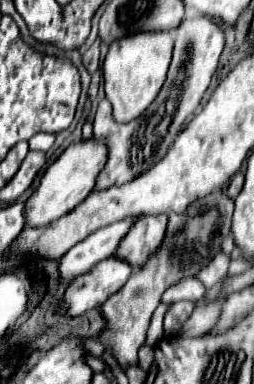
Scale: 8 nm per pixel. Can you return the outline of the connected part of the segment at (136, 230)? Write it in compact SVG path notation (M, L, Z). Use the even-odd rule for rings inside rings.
M138 215L134 219L134 227L126 233L126 239L118 245L118 259L126 259L134 269L142 267L154 251L162 245L166 235L168 219L166 217L152 217L152 215Z

